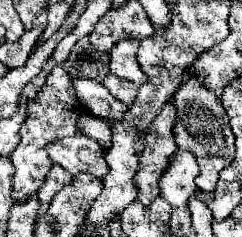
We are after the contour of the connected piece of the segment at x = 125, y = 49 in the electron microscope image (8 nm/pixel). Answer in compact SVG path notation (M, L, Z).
M118 40L112 46L108 66L110 66L112 74L126 78L126 80L132 80L134 84L144 84L146 76L138 66L136 50L138 50L138 40Z

